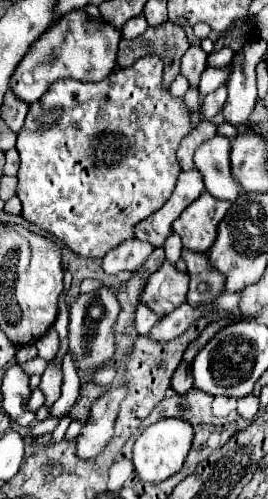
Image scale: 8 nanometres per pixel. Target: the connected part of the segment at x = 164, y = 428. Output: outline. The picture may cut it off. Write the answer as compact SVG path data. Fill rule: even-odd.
M177 417L171 419L159 419L157 423L149 425L135 441L133 445L133 465L141 481L145 483L161 483L167 477L175 475L191 449L193 441L193 427L187 425L187 421L179 421Z

